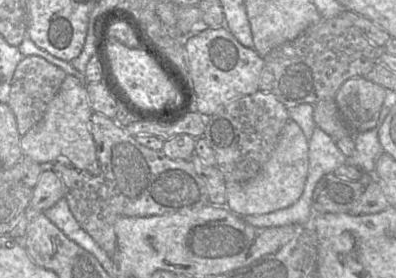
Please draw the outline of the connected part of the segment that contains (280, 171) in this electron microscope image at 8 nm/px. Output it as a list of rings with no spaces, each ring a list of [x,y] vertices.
[[[289,119],[278,143],[260,172],[251,180],[239,184],[226,184],[226,205],[235,214],[245,217],[262,215],[287,208],[302,195],[309,167],[309,139],[299,125]]]

